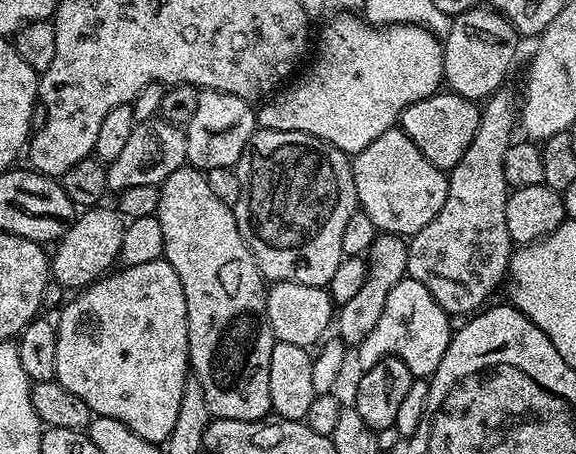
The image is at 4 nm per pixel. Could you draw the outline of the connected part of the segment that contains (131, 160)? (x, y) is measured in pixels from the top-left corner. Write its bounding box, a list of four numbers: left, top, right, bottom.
[106,117,187,193]

